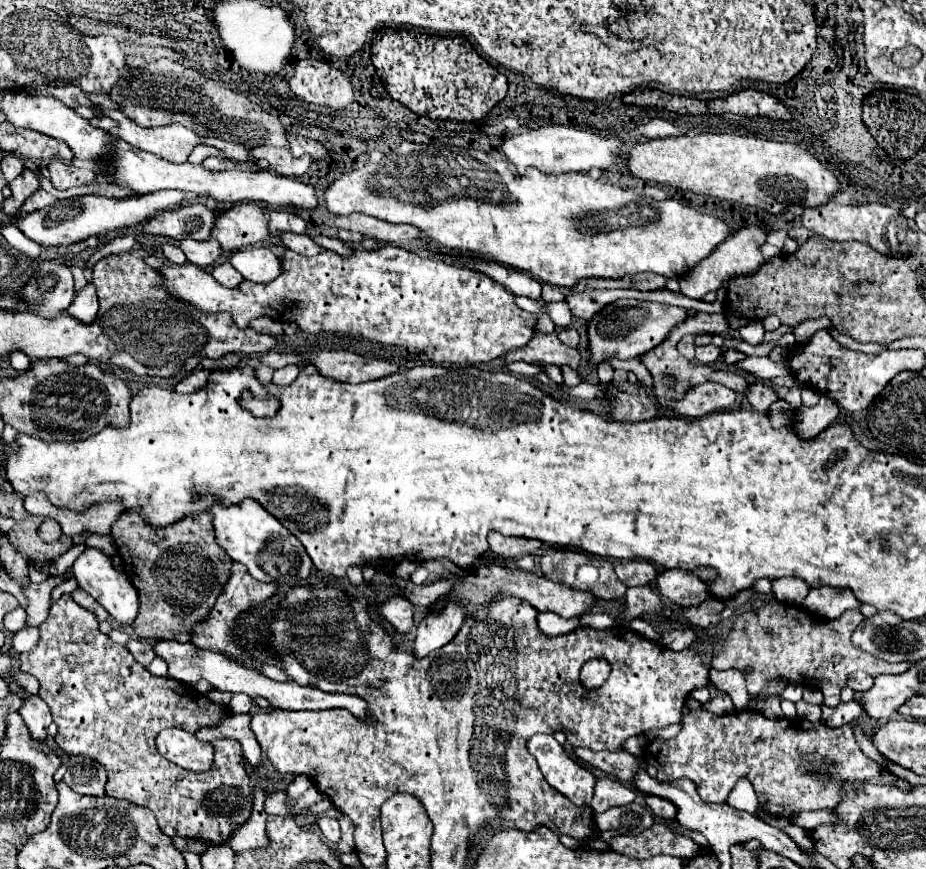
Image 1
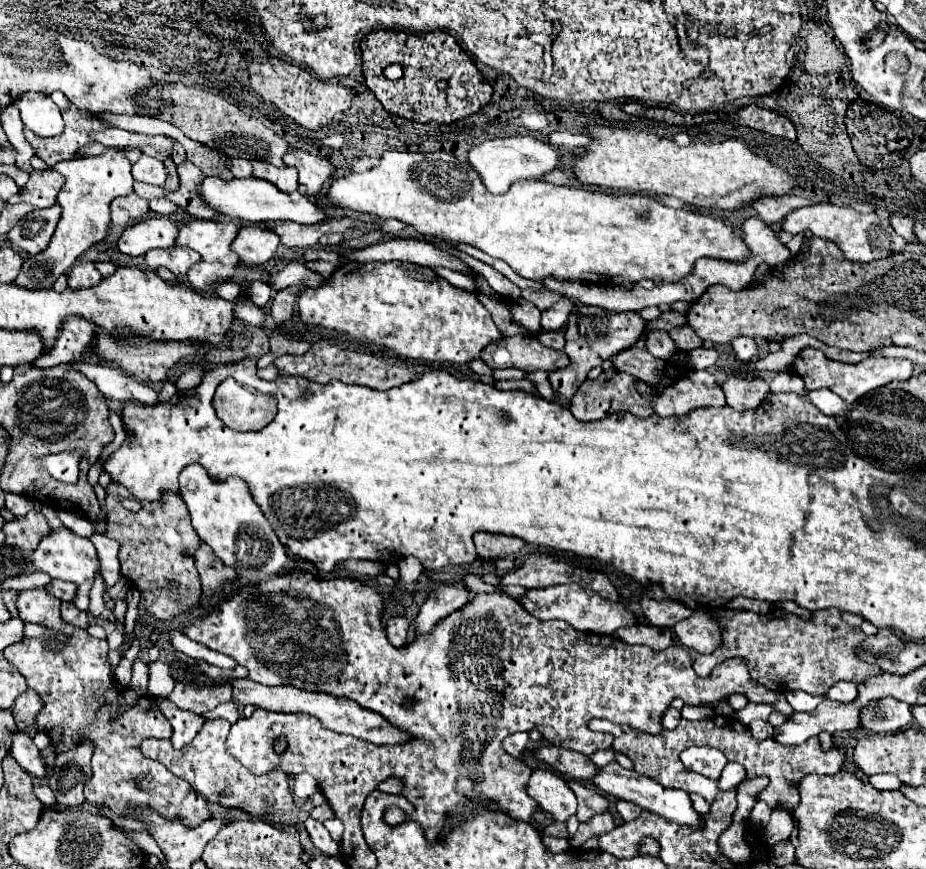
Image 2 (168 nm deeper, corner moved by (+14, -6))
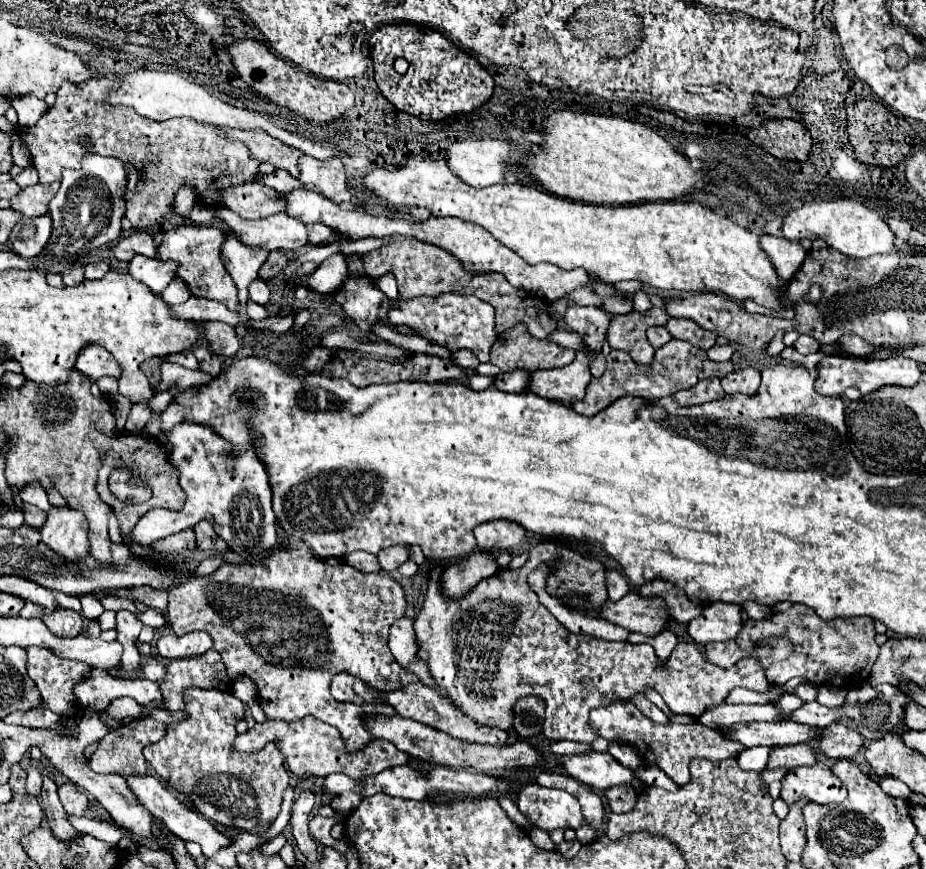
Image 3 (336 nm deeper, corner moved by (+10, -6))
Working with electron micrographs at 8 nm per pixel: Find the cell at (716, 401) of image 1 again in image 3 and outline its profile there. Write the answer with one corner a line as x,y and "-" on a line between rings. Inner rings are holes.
708,377
708,379
702,379
700,383
696,383
694,387
686,389
686,391
678,391
676,401
680,405
702,405
702,403
708,403
708,401
722,399
724,395
726,393
720,385
720,379
718,377

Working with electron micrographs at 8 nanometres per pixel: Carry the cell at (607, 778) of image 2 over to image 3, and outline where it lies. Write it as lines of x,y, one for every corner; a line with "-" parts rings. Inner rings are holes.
590,751
584,755
560,755
558,763
566,775
600,791
606,791
616,783
630,783
636,789
642,787
634,773
622,767
610,753

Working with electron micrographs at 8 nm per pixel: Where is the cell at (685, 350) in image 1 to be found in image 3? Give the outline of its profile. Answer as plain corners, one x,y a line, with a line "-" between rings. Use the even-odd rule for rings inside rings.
650,327
650,329
648,329
648,341
650,341
650,345
652,345
654,349
666,345
670,339
672,339
672,335
670,335
664,327

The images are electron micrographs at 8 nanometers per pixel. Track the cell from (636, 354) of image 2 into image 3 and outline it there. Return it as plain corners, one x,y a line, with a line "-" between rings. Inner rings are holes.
650,307
646,311
630,311
626,315
614,315
606,331
610,347
624,349
636,363
650,363
654,359
654,349
646,339
646,329
650,325
664,325
668,319
666,311
660,307

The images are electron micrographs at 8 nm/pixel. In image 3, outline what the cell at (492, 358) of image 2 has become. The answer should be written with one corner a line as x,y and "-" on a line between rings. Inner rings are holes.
514,325
504,333
498,335
490,351
490,363
500,367
500,371
556,369
566,367
576,357
576,351
572,349
564,349
548,339
532,337
526,325

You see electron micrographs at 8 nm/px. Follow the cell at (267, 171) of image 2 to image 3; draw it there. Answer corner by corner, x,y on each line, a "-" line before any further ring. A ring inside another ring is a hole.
276,169
272,175
264,175
262,181
264,181
268,187
276,189
280,195
288,195
288,193
292,193
292,191
304,187
298,179
294,179
294,177
292,177
288,171
284,171
284,169

